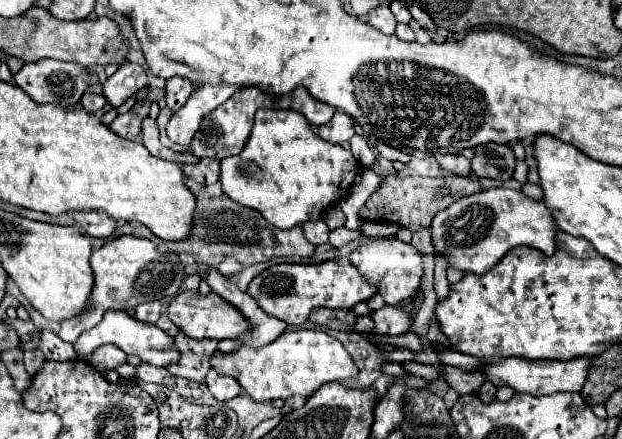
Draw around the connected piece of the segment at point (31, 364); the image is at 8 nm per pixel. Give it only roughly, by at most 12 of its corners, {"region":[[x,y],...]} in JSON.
{"region":[[38,348],[24,352],[24,366],[34,376],[46,356]]}

